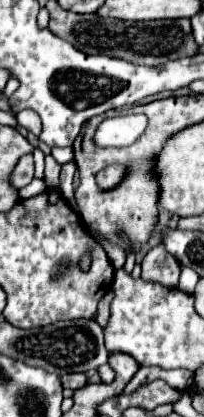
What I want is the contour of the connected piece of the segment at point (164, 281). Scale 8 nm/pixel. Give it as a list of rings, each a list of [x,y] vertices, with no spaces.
[[[158,245],[146,253],[141,263],[141,278],[144,281],[154,281],[164,287],[176,287],[178,277],[180,277],[180,265],[168,263],[168,253],[164,245]]]

